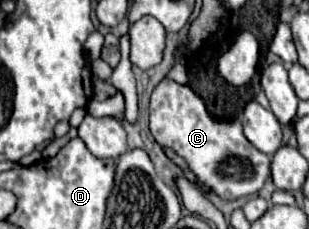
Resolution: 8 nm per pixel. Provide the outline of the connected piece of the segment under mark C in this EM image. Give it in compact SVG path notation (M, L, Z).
M163 79L151 95L151 135L159 145L175 149L185 157L197 179L209 185L221 199L233 201L255 195L269 177L271 157L247 141L241 121L215 121L197 93L171 79Z

